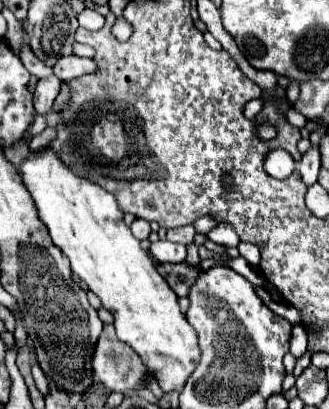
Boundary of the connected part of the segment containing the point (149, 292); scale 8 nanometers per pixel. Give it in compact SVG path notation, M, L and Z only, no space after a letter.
M51 150L29 154L29 158L21 166L21 178L25 188L33 194L39 218L47 226L55 246L61 248L61 252L69 258L71 270L87 282L89 290L99 296L103 308L113 314L117 338L121 338L141 356L145 372L149 372L149 376L159 382L163 392L181 392L185 380L191 376L199 360L197 332L181 314L175 292L169 288L169 284L165 284L165 278L157 272L151 256L141 250L139 240L131 234L129 226L123 224L123 212L117 208L115 196L89 180L81 180L77 174L73 174L73 170L65 168L65 164L61 164L61 160L57 160Z

